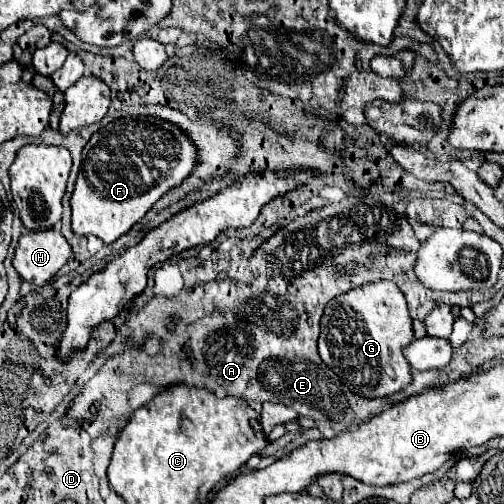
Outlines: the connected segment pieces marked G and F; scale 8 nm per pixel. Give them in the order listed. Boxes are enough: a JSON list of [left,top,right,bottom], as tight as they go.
[[319,280,413,398],[71,118,195,244]]

